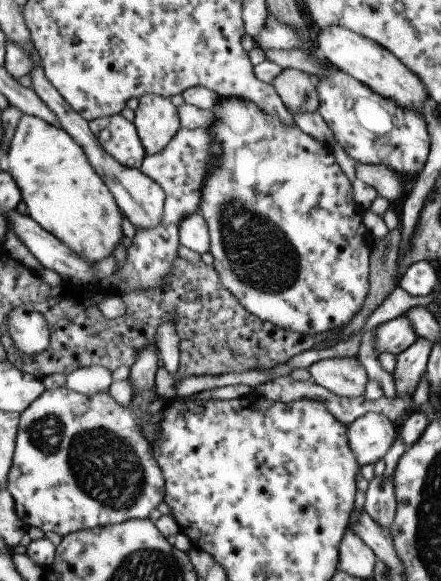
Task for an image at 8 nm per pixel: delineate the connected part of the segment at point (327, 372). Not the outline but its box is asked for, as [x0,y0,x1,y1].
[308,358,369,399]

